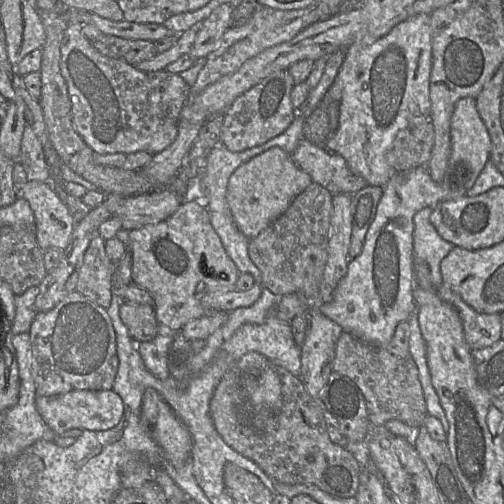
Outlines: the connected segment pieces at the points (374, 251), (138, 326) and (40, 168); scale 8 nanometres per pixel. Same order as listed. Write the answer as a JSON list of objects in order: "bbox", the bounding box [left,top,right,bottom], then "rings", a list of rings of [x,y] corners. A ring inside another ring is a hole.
[{"bbox":[318,97,491,346],"rings":[[[463,97],[451,117],[451,154],[441,182],[435,182],[426,166],[397,172],[383,187],[376,215],[369,226],[361,253],[350,259],[347,272],[331,299],[318,310],[336,322],[343,331],[378,346],[386,346],[400,322],[407,322],[416,311],[413,260],[414,215],[424,207],[455,200],[466,195],[490,159],[491,139],[478,110],[476,99]],[[402,218],[402,223],[397,223]]]},{"bbox":[120,301,162,343],"rings":[[[123,301],[120,316],[135,343],[150,341],[162,330],[152,305]]]},{"bbox":[19,124,50,182],"rings":[[[26,124],[19,158],[28,181],[49,182],[50,169],[46,162],[42,145],[29,124]]]}]

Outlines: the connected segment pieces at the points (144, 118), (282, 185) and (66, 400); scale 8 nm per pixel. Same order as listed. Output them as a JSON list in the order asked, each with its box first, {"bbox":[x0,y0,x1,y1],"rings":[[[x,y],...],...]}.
[{"bbox":[60,23,190,155],"rings":[[[71,23],[64,31],[60,47],[60,71],[72,105],[72,123],[83,141],[99,154],[145,151],[155,155],[169,147],[177,137],[179,114],[189,96],[190,86],[177,73],[165,70],[144,72],[124,60],[98,52],[81,33],[81,23]]]},{"bbox":[226,147,313,240],"rings":[[[273,147],[251,158],[235,170],[228,181],[226,201],[238,229],[251,240],[277,220],[311,183],[313,183],[311,176],[301,170],[288,153],[279,147]]]},{"bbox":[35,390,124,435],"rings":[[[75,390],[57,396],[37,396],[35,405],[47,426],[57,435],[70,429],[104,431],[115,427],[124,412],[122,399],[112,390]]]}]

